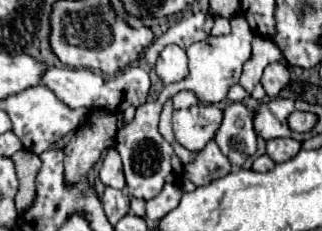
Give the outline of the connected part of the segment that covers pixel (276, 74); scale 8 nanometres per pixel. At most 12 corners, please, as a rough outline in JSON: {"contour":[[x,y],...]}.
{"contour":[[281,63],[265,67],[261,85],[273,99],[291,83]]}

